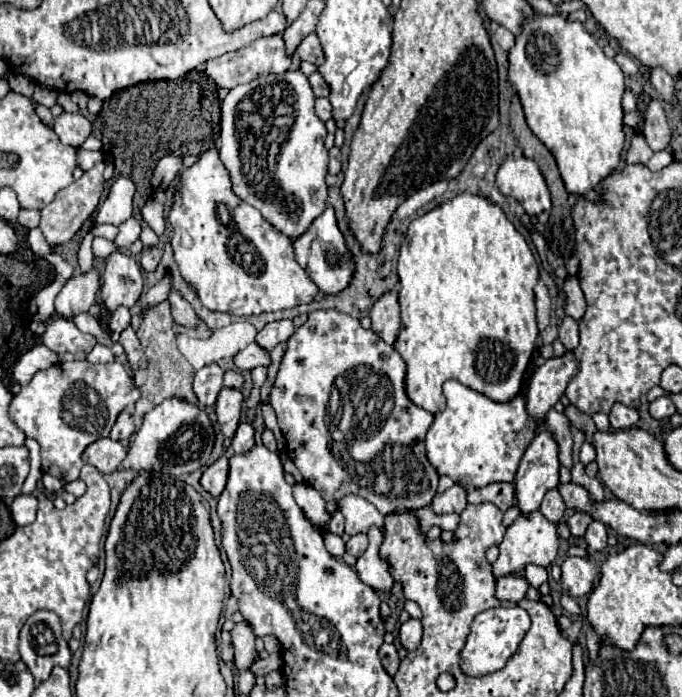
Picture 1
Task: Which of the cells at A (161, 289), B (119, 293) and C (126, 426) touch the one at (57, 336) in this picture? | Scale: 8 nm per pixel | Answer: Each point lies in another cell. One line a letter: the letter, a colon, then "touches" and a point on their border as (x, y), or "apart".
A: apart
B: apart
C: apart

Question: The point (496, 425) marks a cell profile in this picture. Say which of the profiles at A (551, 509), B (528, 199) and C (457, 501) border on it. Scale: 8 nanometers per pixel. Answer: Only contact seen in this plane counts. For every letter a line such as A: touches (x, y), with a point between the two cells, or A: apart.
A: apart
B: apart
C: touches (461, 485)

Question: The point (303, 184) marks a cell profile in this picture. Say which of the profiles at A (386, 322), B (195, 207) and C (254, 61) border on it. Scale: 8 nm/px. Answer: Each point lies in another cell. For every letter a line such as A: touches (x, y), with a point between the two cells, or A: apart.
A: apart
B: touches (250, 203)
C: touches (282, 73)

